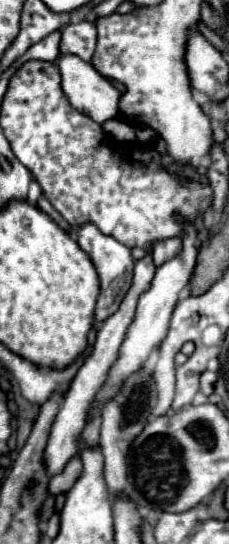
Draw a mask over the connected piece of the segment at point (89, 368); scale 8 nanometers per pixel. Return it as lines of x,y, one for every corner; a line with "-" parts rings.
147,254
143,260
139,260
135,264
135,272
133,272
133,284
129,288
129,292
125,294
119,310
115,314
111,314
103,328
99,330
97,334
97,340
95,340
95,346
93,346
93,352
91,356
85,360
85,364
79,368
75,380
71,382
71,388
65,392
65,398
61,402
61,408
55,416
55,422
53,422
53,428
51,428
51,434
49,434
49,442
47,442
47,448
45,448
45,466
47,466
47,472
49,476
55,476
59,474
65,464
77,454
77,446
81,442
81,430
87,422
87,410
93,402
93,396
99,392
101,384
107,380
107,372
109,368
113,366
113,360
117,360
117,352
119,352
119,346
121,346
121,340
125,336
125,328
133,322
133,316
135,316
135,308
137,308
137,302
139,302
139,296
149,290
151,286
151,280
155,276
155,264
153,264
153,258
151,254

